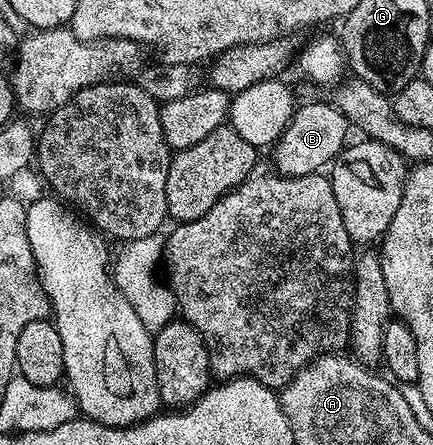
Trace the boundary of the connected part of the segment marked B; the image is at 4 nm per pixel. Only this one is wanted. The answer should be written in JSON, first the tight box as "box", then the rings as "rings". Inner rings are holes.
{"box":[274,102,350,175],"rings":[[[331,102],[304,103],[301,107],[299,104],[293,110],[287,129],[274,144],[275,170],[281,175],[314,175],[323,172],[349,142],[348,131],[350,132],[348,118]]]}

